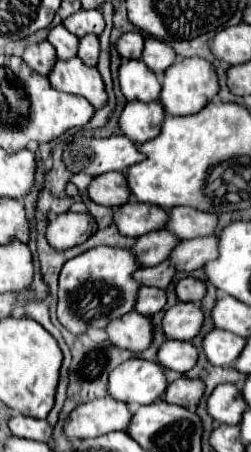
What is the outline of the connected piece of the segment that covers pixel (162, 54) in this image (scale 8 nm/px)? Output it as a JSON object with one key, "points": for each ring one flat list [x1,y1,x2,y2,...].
{"points":[[146,38,144,42,144,52,142,52,142,60,146,62,146,66,156,74,156,76,162,76,164,70,176,60,176,54,174,50,164,44,162,40,156,40,156,38]]}

